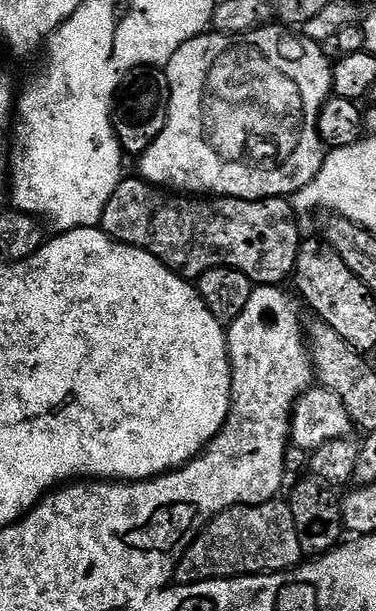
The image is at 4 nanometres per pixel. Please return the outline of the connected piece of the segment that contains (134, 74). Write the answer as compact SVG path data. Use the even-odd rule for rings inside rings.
M136 67L122 75L117 92L113 94L113 132L121 143L122 152L139 157L163 133L169 116L169 82L164 70L155 67Z

